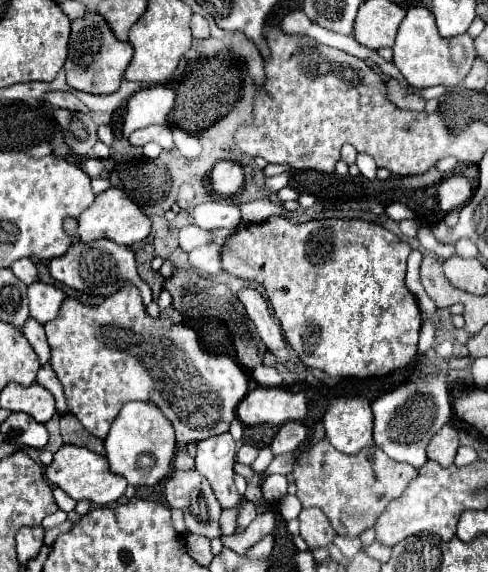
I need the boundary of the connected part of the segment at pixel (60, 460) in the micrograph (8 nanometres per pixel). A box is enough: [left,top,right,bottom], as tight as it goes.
[45,445,127,505]

